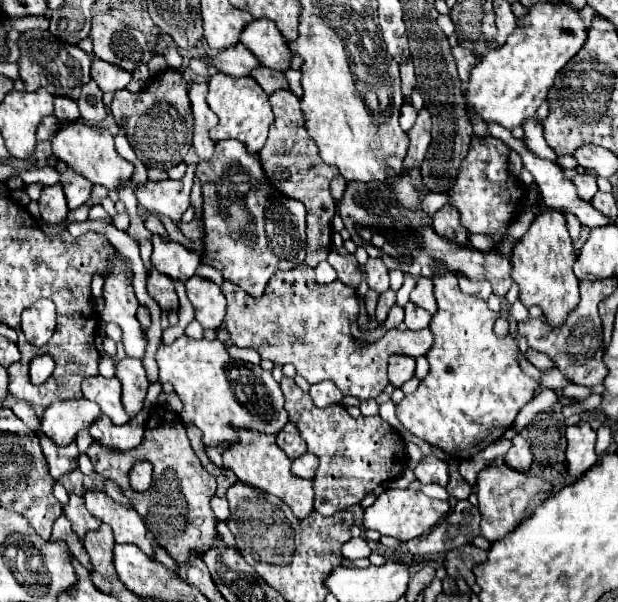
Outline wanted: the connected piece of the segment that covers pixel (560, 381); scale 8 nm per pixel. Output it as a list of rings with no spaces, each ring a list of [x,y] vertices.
[[[549,370],[549,372],[541,374],[541,378],[543,378],[543,386],[553,388],[553,390],[557,390],[557,388],[565,388],[565,386],[571,384],[569,378],[567,378],[567,376],[561,376],[559,370]]]

